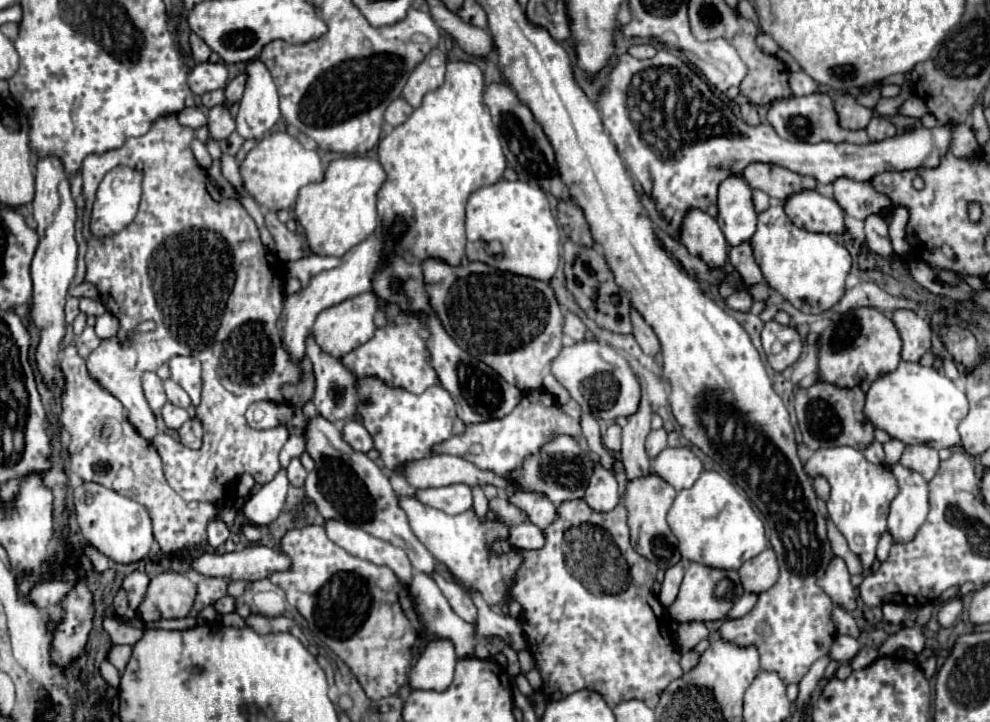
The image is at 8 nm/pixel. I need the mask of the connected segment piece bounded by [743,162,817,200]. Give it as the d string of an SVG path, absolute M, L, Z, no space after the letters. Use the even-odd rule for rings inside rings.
M749 164L743 170L743 176L747 174L747 182L751 188L763 190L765 194L769 194L771 198L777 200L785 200L787 196L791 196L793 192L799 190L813 190L817 186L813 176L803 176L797 172L791 172L783 166L777 164Z

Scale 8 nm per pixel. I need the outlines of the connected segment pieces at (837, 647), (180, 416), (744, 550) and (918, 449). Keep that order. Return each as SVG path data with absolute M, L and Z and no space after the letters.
M837 636L831 646L831 658L837 662L851 662L859 652L859 642L851 636Z
M167 402L163 406L163 420L165 420L167 428L179 430L189 420L189 414L187 414L185 408L179 408L179 406L173 406L171 402Z
M705 470L691 488L677 494L667 522L677 536L681 556L711 568L737 570L743 562L767 548L763 522L753 512L749 500L727 478L713 470Z
M923 444L905 446L905 452L901 456L901 464L905 468L921 474L929 482L939 470L939 454L935 448L929 448Z

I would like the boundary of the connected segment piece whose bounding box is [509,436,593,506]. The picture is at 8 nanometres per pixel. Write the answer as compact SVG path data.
M559 436L553 442L547 442L539 454L531 456L531 460L527 460L527 464L523 464L519 472L511 472L509 476L519 476L519 480L523 480L523 488L543 488L543 492L547 492L551 502L559 506L565 500L575 500L585 496L591 472L593 472L593 462L585 454L585 450L579 444L575 444L571 436Z

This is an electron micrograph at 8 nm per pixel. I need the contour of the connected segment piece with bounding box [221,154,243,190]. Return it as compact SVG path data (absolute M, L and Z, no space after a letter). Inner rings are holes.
M223 154L223 156L221 156L221 166L223 166L223 176L225 176L235 188L243 190L243 182L241 182L241 176L239 176L239 164L235 162L235 158Z

